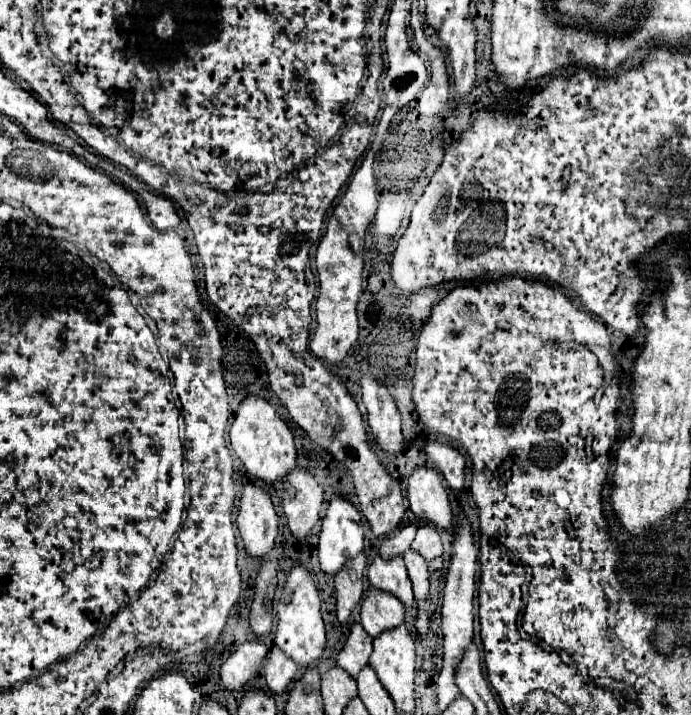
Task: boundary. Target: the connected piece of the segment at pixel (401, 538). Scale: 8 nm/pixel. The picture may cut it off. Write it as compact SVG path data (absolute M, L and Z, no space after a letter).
M410 522L398 530L394 530L394 534L390 534L382 544L380 544L380 554L382 558L394 558L394 556L402 556L406 548L410 548L414 534L416 534L416 524Z

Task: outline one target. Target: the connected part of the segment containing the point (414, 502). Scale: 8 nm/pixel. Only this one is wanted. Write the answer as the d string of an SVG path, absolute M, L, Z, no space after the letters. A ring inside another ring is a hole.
M416 466L408 478L408 498L418 520L434 526L454 526L448 492L436 470Z

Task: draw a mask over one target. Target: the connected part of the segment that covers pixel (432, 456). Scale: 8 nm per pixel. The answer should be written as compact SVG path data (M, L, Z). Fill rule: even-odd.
M428 438L428 442L426 442L426 454L428 454L428 462L436 470L442 472L448 486L452 490L462 490L464 478L466 478L464 456L456 448L452 448L450 444L440 442L440 440L432 440L432 438Z

